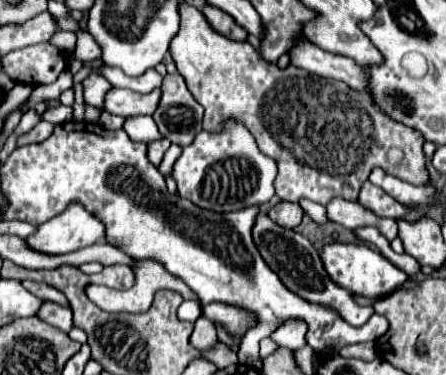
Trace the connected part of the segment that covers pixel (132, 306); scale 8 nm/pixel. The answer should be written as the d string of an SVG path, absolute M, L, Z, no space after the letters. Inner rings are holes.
M134 259L132 271L136 275L136 283L130 289L120 291L120 289L110 289L110 287L104 287L104 285L88 285L86 287L88 299L92 299L100 309L104 309L108 313L144 313L152 305L154 293L160 291L160 289L172 289L172 291L178 291L184 299L196 299L196 295L190 291L190 287L184 285L182 279L178 279L176 275L172 275L156 259Z

